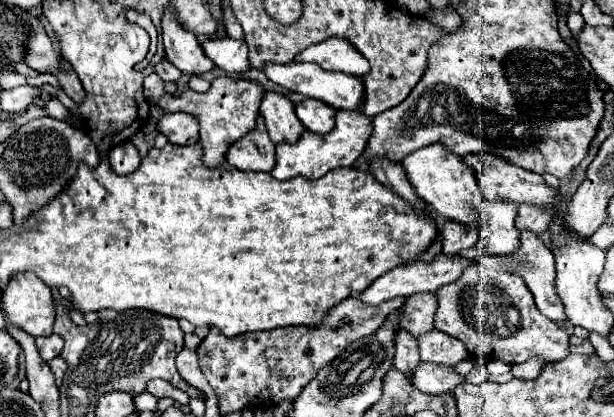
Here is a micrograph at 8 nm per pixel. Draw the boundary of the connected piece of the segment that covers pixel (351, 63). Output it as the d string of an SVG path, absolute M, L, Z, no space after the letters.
M326 39L316 43L296 55L294 61L310 61L328 71L342 71L348 75L362 77L370 71L370 63L346 41L346 39Z

